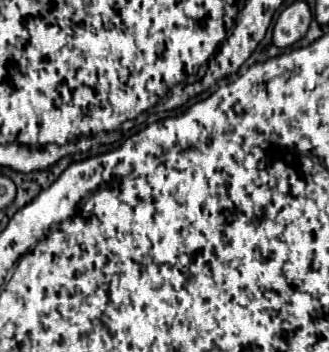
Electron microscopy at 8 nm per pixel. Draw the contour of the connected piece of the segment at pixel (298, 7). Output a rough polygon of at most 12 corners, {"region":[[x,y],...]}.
{"region":[[305,1],[281,11],[273,43],[289,47],[309,29],[311,11]]}

